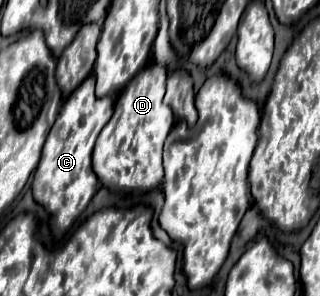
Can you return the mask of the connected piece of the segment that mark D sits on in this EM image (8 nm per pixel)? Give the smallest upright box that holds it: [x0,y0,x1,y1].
[93,63,175,191]

